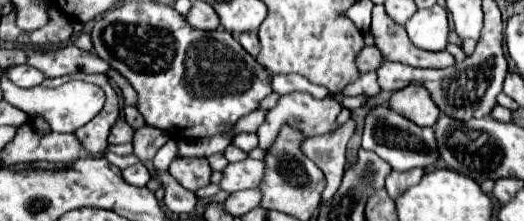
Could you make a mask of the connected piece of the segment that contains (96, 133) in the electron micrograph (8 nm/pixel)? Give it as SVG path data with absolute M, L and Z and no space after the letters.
M83 72L59 76L59 78L47 78L43 82L43 86L61 86L65 82L71 82L71 80L85 80L85 82L97 84L105 92L105 96L107 96L105 108L91 122L87 122L85 126L75 130L75 136L81 140L81 144L91 154L97 156L97 154L101 154L107 148L109 130L115 124L115 120L119 118L119 98L117 98L117 92L113 90L113 86L109 84L109 78L105 74L83 74Z

